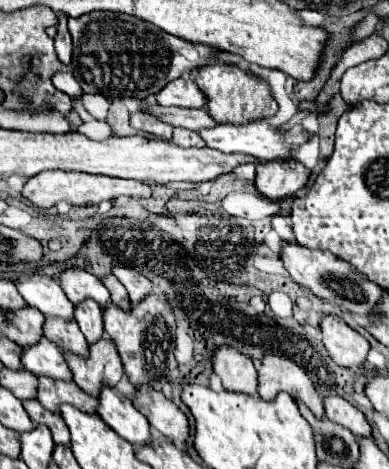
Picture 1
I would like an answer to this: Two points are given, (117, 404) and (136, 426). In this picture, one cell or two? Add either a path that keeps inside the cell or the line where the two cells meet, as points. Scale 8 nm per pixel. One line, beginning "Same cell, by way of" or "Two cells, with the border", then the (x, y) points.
Same cell, by way of (129, 413)

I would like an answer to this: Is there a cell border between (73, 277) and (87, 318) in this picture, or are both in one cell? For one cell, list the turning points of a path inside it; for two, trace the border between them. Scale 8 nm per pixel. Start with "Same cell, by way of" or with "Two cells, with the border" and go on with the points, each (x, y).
Two cells, with the border (75, 305), (79, 304), (83, 299), (91, 298), (100, 305), (100, 308), (103, 309)

